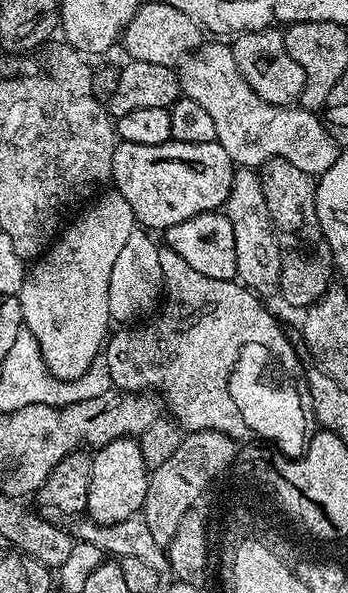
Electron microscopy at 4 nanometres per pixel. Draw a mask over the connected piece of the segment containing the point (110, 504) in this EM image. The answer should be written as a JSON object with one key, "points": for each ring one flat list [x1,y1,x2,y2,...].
{"points":[[121,437,101,446,93,454,92,460,85,516,98,525,115,525,135,516,146,501,150,482,150,473,141,455,139,442,132,437]]}

